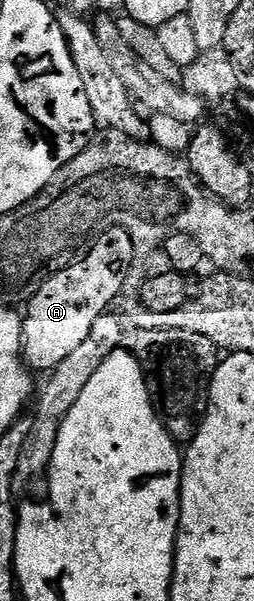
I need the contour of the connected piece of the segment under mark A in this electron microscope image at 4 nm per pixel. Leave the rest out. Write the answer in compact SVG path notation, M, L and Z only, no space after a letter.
M113 227L96 240L94 248L79 263L40 285L36 297L25 308L22 321L22 357L31 372L53 372L64 357L84 342L92 325L96 325L96 317L111 310L110 302L121 293L126 274L135 263L132 237L124 229Z

